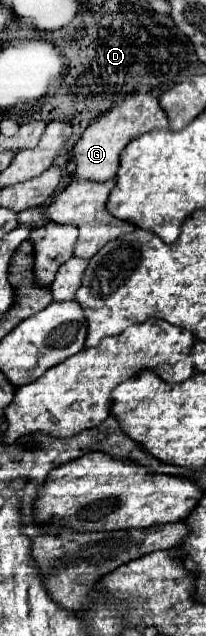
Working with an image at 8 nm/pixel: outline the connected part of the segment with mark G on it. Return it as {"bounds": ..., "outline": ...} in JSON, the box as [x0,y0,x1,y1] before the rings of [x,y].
{"bounds":[70,94,168,182],"outline":[[[130,94],[124,98],[124,102],[106,114],[102,114],[96,122],[92,122],[80,140],[70,150],[70,160],[76,164],[74,178],[76,180],[92,180],[92,182],[106,182],[112,180],[118,170],[118,158],[120,152],[126,148],[126,144],[146,132],[152,130],[166,130],[168,128],[168,116],[158,104],[158,98],[152,94]]]}

